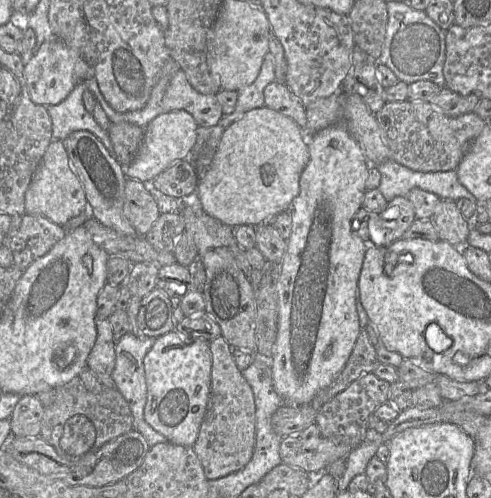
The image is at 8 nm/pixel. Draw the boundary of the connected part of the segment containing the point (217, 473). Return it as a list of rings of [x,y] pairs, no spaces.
[[[218,336],[209,345],[212,369],[211,390],[207,410],[193,450],[208,480],[216,480],[242,469],[252,458],[255,447],[254,394],[237,368],[233,348]]]

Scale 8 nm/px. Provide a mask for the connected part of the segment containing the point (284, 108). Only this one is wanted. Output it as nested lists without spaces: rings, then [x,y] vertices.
[[[271,82],[264,89],[264,98],[264,106],[291,118],[302,130],[305,130],[307,124],[305,106],[286,84]]]

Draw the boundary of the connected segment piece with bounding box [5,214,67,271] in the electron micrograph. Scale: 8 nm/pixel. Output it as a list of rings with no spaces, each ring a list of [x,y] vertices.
[[[24,214],[17,235],[6,237],[14,265],[25,271],[36,259],[44,256],[62,238],[67,230],[42,216]]]

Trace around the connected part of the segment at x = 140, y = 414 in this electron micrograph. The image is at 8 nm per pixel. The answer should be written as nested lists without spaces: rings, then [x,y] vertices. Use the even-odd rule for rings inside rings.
[[[133,332],[126,333],[115,344],[115,366],[112,371],[112,378],[116,388],[129,404],[133,416],[134,430],[140,432],[150,447],[168,442],[167,438],[154,430],[144,418],[144,408],[147,401],[147,384],[144,370],[144,357],[155,343],[155,337],[138,336]]]

